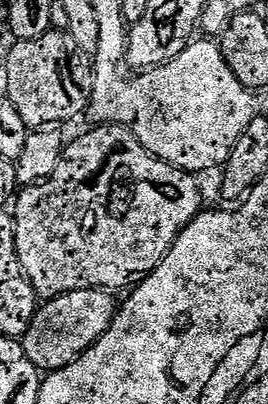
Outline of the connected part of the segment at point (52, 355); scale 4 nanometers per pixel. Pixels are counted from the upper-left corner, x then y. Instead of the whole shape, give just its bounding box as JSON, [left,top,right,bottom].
[21,288,116,373]

